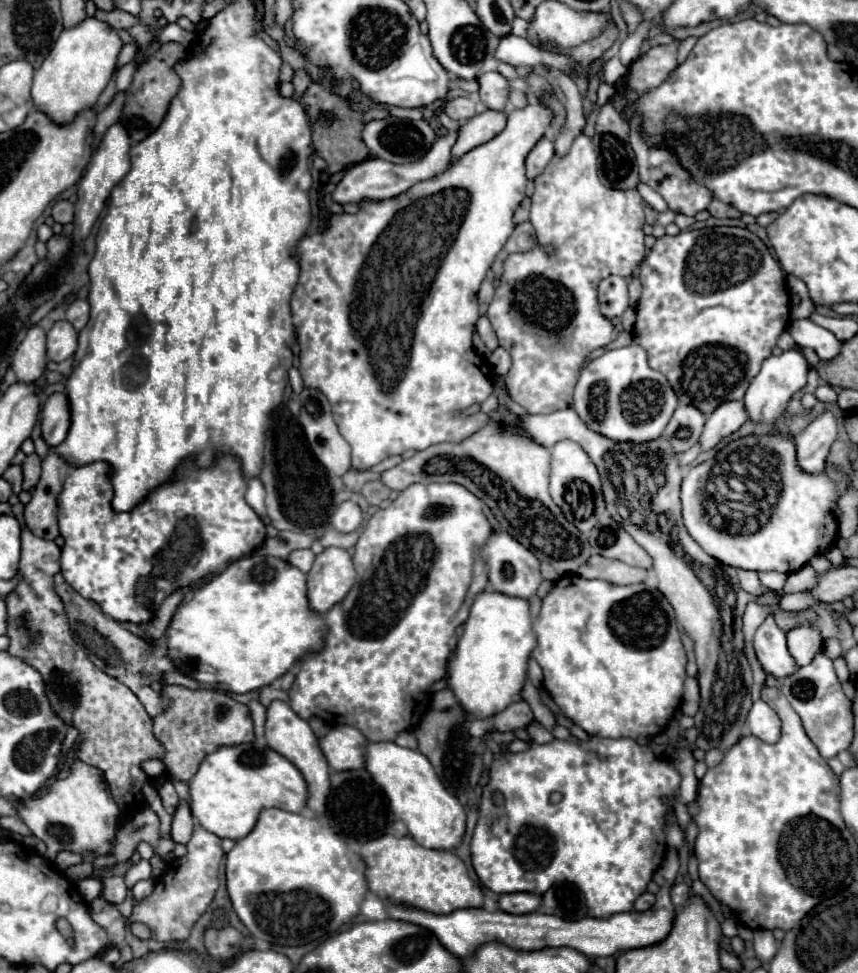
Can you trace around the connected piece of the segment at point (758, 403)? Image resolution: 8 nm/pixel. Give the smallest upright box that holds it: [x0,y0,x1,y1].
[744,348,808,422]

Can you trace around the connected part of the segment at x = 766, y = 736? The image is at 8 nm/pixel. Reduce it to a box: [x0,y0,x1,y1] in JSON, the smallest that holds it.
[746,700,782,744]

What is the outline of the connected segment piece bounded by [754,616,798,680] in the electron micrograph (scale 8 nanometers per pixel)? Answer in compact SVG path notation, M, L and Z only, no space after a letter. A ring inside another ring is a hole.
M768 616L754 634L754 650L766 674L782 680L798 670L786 648L786 632L780 630L772 616Z

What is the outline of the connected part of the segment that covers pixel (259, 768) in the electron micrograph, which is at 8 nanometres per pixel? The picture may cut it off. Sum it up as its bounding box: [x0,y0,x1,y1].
[190,744,308,840]

